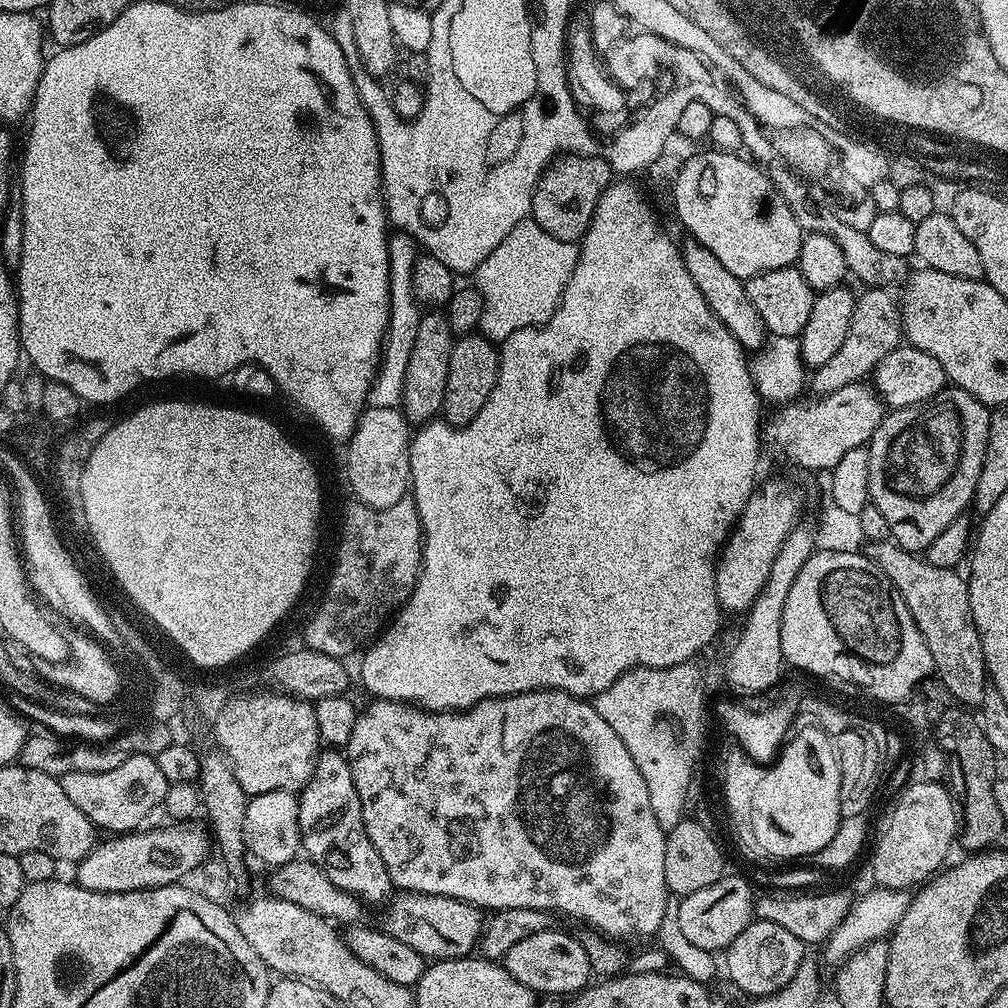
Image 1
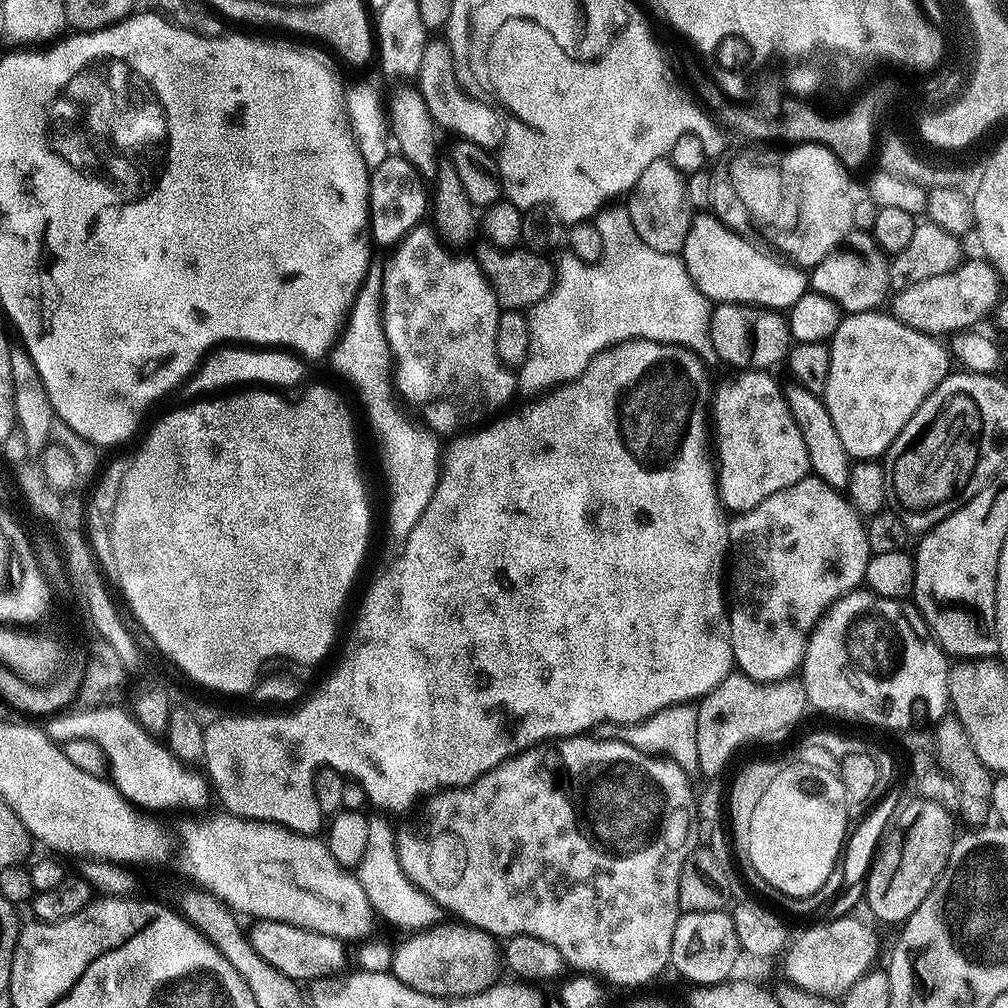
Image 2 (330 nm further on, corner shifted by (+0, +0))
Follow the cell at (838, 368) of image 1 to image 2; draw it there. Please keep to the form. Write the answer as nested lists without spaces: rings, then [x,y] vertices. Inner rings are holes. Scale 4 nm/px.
[[[965,259],[950,274],[938,274],[935,278],[926,278],[926,282],[916,282],[914,286],[899,289],[891,297],[891,315],[906,326],[930,336],[939,337],[940,332],[951,334],[971,329],[983,316],[997,311],[1002,299],[1000,283],[1002,277],[987,259]]]

